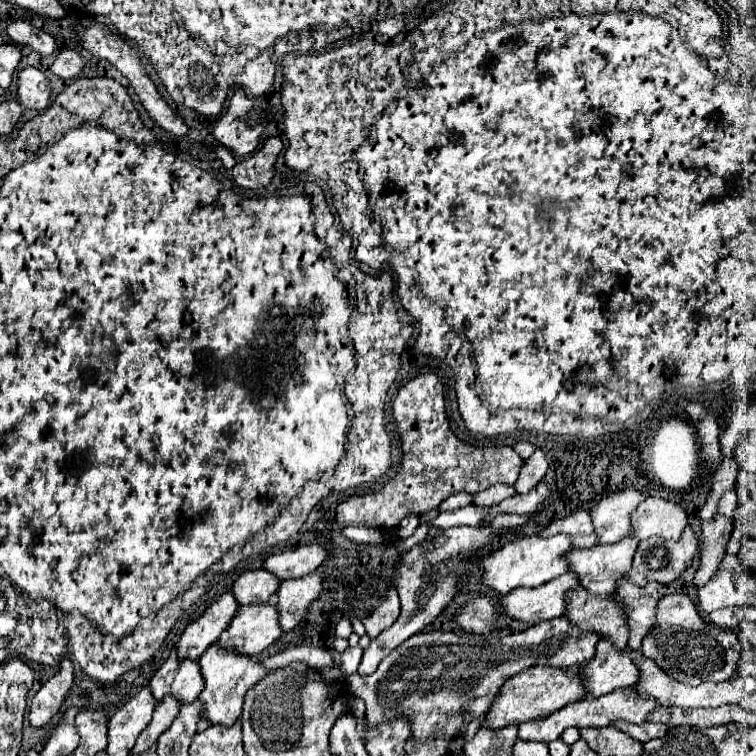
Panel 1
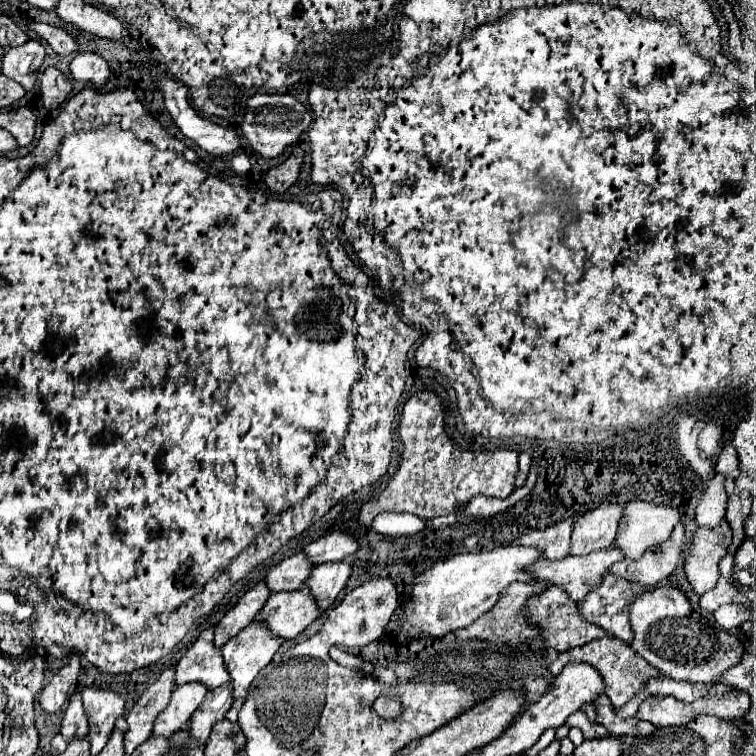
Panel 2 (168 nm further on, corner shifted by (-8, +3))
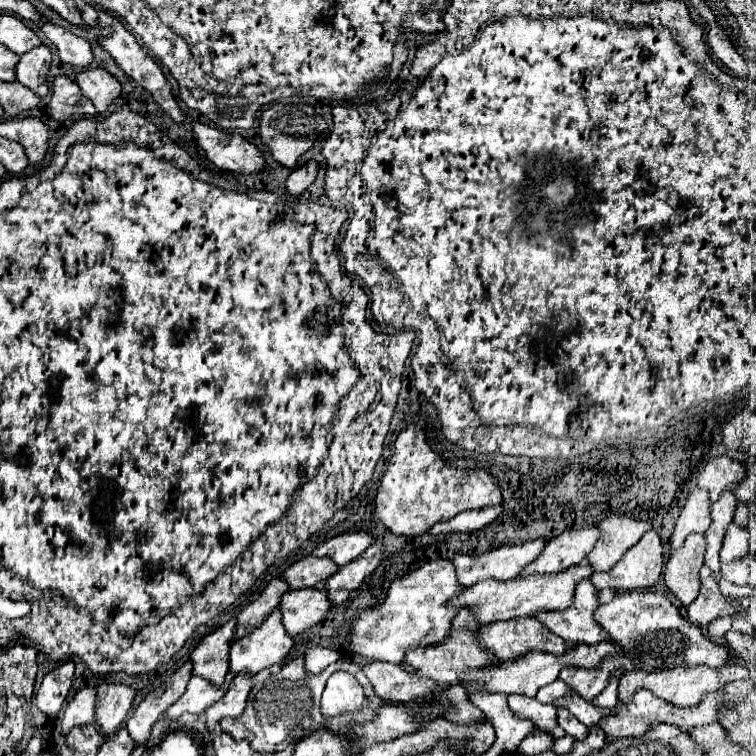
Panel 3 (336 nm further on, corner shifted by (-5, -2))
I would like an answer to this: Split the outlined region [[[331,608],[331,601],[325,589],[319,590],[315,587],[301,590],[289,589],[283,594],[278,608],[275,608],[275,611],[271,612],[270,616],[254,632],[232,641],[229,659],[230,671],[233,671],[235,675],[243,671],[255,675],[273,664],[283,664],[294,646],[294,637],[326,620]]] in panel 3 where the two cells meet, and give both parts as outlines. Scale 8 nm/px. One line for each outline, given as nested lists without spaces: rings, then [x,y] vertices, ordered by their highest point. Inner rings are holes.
[[[312,587],[289,589],[283,594],[278,608],[282,612],[283,625],[291,636],[296,637],[326,620],[332,605],[325,589]]]
[[[275,608],[254,632],[232,641],[230,671],[235,675],[243,671],[255,675],[273,664],[283,664],[294,643],[294,637],[283,625],[281,610]]]

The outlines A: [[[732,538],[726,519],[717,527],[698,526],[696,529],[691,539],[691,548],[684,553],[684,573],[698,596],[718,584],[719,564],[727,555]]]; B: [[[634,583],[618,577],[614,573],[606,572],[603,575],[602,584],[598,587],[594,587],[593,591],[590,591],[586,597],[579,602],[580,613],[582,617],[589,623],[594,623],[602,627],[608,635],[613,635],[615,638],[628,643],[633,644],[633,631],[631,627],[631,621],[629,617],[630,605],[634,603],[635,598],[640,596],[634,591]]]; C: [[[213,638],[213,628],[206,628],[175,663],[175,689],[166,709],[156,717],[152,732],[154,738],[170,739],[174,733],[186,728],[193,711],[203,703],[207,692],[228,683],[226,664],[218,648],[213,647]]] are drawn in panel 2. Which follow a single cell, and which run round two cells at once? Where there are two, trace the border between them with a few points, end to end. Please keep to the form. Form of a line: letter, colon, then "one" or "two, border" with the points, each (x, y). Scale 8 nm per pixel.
A: one
B: one
C: two, border (175, 686), (190, 681), (198, 681), (208, 690)

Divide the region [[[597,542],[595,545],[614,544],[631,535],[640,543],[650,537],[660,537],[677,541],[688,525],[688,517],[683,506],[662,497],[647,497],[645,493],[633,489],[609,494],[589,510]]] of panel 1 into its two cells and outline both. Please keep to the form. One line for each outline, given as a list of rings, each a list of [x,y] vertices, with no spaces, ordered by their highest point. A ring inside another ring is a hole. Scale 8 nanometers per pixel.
[[[633,489],[609,494],[589,510],[597,542],[595,545],[614,544],[631,535],[630,515],[647,495]]]
[[[646,497],[630,515],[631,536],[640,543],[650,537],[677,541],[688,525],[683,506],[662,497]]]

